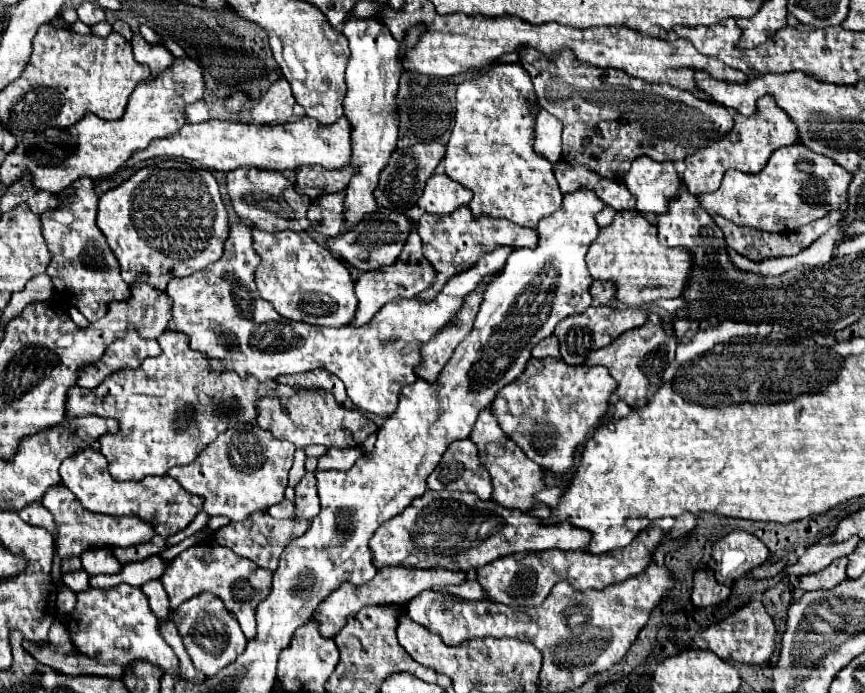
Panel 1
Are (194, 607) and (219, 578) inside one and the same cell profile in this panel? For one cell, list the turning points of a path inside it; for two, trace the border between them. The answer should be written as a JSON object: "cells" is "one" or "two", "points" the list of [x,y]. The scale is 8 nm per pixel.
{"cells":"two","points":[[172,609],[177,609],[183,602],[197,594],[210,592],[217,596],[217,598],[220,598],[225,608],[235,616],[247,640]]}

